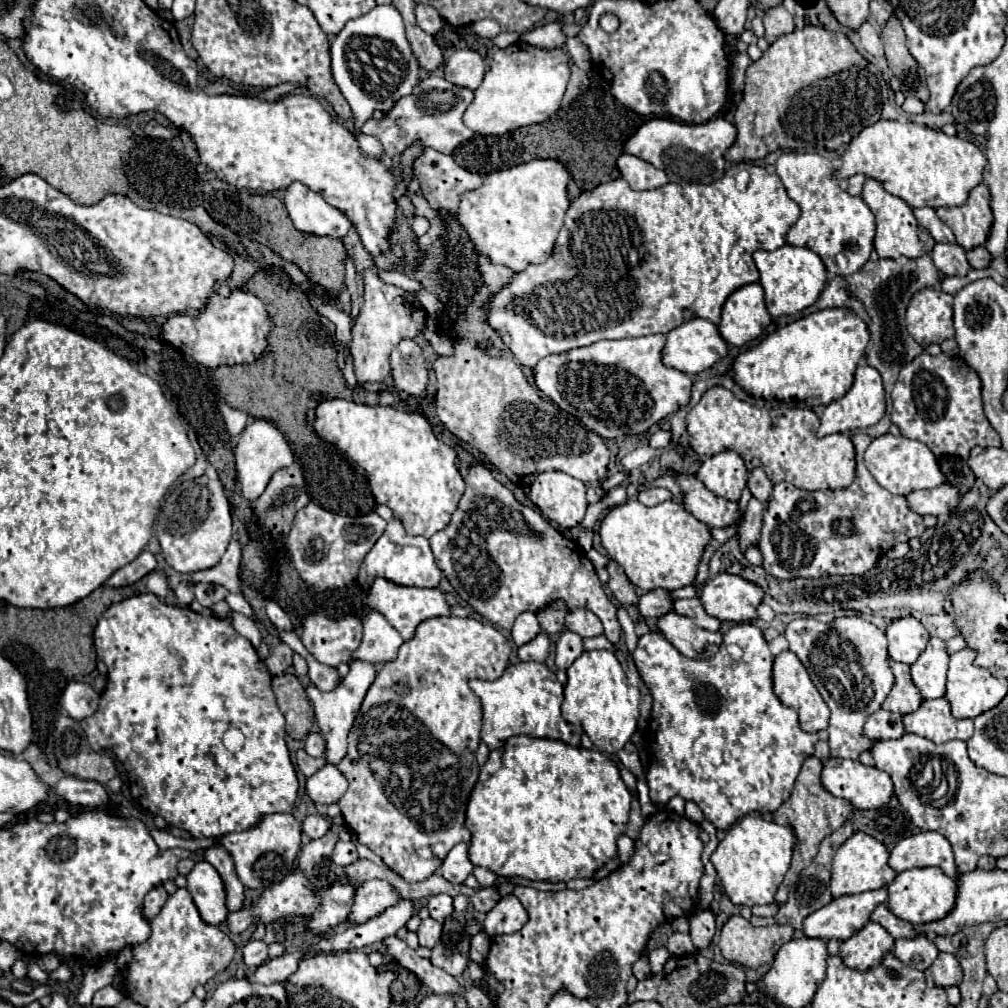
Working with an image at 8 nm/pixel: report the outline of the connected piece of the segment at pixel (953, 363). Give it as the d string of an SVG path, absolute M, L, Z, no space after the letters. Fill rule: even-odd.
M945 339L941 349L943 353L937 357L921 353L901 369L891 393L891 421L895 425L891 425L889 433L899 435L901 429L903 437L925 443L937 457L955 455L967 461L973 447L1001 447L1001 437L983 413L981 379L977 371L955 357L959 353L955 339Z

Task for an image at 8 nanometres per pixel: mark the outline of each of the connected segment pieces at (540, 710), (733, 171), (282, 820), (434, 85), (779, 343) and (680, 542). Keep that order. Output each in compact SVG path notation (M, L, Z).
M519 661L515 665L509 665L497 681L473 679L469 687L481 699L483 705L481 739L489 745L489 749L497 749L497 743L503 743L513 735L555 739L571 747L581 745L581 727L571 725L561 717L559 707L563 701L563 685L557 681L555 673L543 663Z
M743 162L731 167L723 179L709 185L679 185L667 183L663 187L651 191L633 191L625 179L615 179L609 183L601 183L591 191L583 191L567 209L565 225L559 231L557 243L553 247L551 257L541 265L529 265L525 271L515 273L513 279L503 285L497 293L491 295L491 301L485 305L487 309L487 325L495 329L495 333L503 339L503 343L511 349L517 361L529 369L535 369L537 361L551 353L565 353L575 347L587 347L601 339L625 339L625 337L643 337L651 333L669 333L671 329L687 323L691 317L703 317L711 323L721 321L721 309L727 297L743 285L759 281L759 271L753 263L753 253L757 249L779 249L785 245L785 237L789 227L799 219L799 205L787 195L781 179L775 173L767 173L767 169L751 163Z
M273 813L263 815L247 831L227 833L221 841L221 847L231 851L239 881L245 887L263 891L265 887L279 883L289 873L289 869L295 867L297 855L301 851L301 835L301 823L291 813Z
M429 75L427 79L419 81L415 91L409 97L399 99L395 107L381 119L381 121L367 121L361 131L367 135L377 137L385 153L395 157L401 155L413 141L421 141L425 147L451 155L463 141L475 137L475 131L465 127L463 113L471 105L475 93L467 87L457 87L439 75Z
M835 307L801 317L767 335L757 347L743 351L733 365L737 383L765 399L819 399L829 405L853 387L853 375L871 339L867 323L851 309Z
M627 499L605 515L599 535L609 557L615 559L625 569L631 583L643 591L693 585L701 555L711 543L709 527L689 515L677 501L645 507L637 499Z

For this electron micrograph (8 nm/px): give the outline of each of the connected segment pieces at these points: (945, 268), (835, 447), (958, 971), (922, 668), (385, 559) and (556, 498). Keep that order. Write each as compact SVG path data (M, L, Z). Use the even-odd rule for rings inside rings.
M935 243L931 251L931 259L935 267L947 277L953 277L953 275L965 277L967 271L971 269L967 263L965 251L957 243Z
M715 385L707 389L701 397L701 401L689 411L687 415L687 431L689 431L689 443L695 453L699 455L715 455L725 449L739 451L743 455L747 469L763 467L767 477L773 483L779 481L789 481L799 489L815 491L815 489L841 489L853 483L855 477L855 447L849 435L829 435L819 439L815 433L819 429L819 417L811 409L801 409L801 407L789 407L785 403L773 403L771 409L767 407L757 407L751 405L739 397L735 397L729 389Z
M941 953L935 963L925 971L925 979L929 987L951 987L959 985L963 979L963 969L955 955Z
M931 637L923 655L911 665L913 683L919 687L923 699L945 697L947 663L949 663L947 641L939 637Z
M399 519L387 521L385 533L379 537L379 541L373 545L373 549L367 553L361 569L359 569L359 585L363 589L369 589L377 577L385 577L387 581L403 587L437 587L443 573L435 563L435 555L429 547L429 539L425 537L409 537L401 525Z
M561 471L539 473L531 485L529 499L541 509L543 517L571 529L579 527L585 517L587 487Z

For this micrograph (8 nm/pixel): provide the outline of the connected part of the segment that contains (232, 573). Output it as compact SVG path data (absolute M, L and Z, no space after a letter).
M233 539L227 547L227 553L219 561L219 565L215 565L213 569L207 569L207 571L197 571L191 579L193 579L193 583L199 583L199 581L221 583L231 593L243 593L241 585L239 585L239 573L237 573L239 571L239 559L241 559L241 547Z

